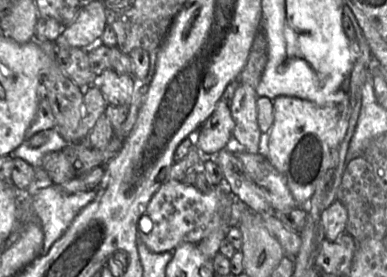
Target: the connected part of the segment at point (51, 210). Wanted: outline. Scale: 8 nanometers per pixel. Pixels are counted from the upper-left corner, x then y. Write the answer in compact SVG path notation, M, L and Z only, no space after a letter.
M52 185L41 189L32 199L32 210L34 217L41 223L44 233L42 254L49 251L51 246L61 238L65 231L69 228L75 217L80 211L92 202L97 196L97 189L87 190L85 192L77 192L67 194L60 186Z

